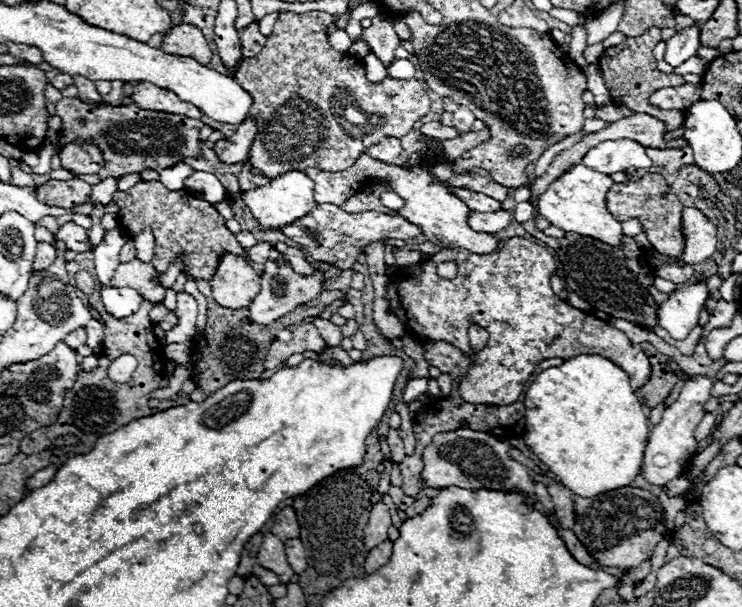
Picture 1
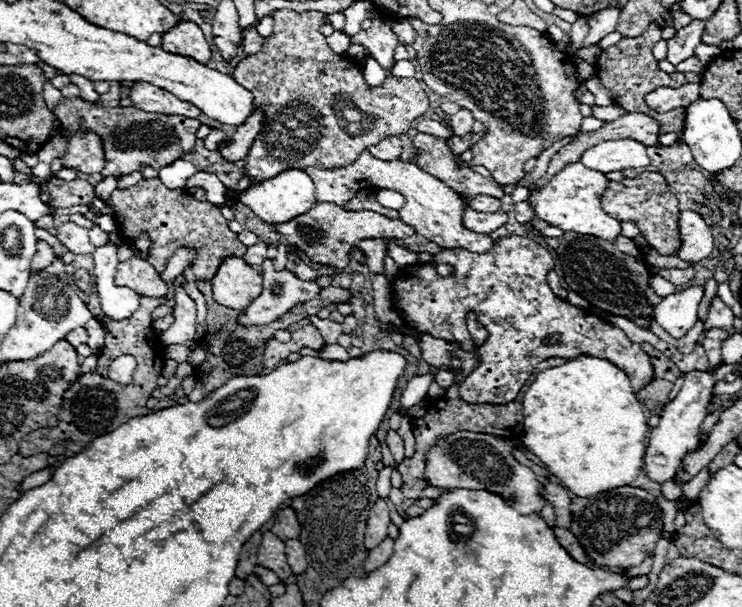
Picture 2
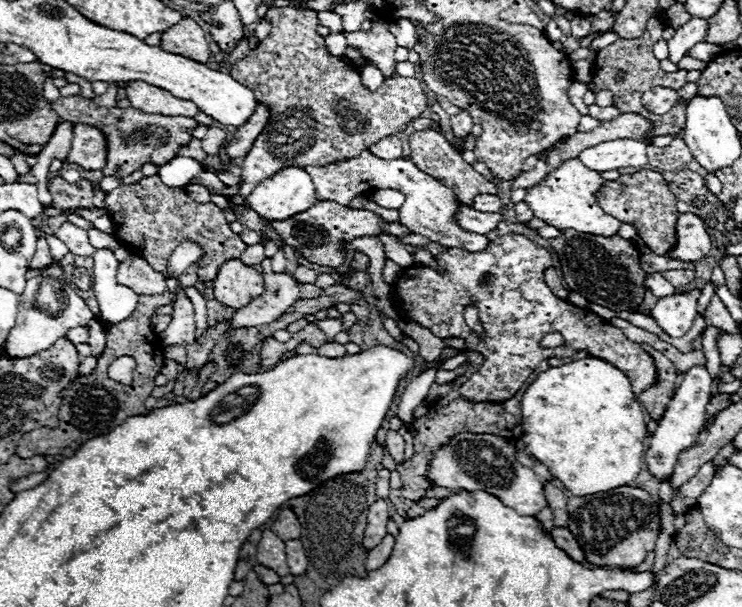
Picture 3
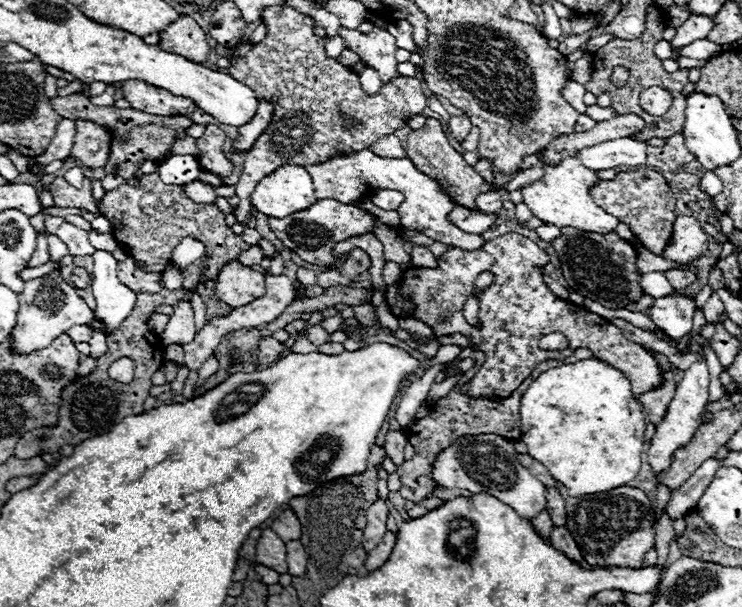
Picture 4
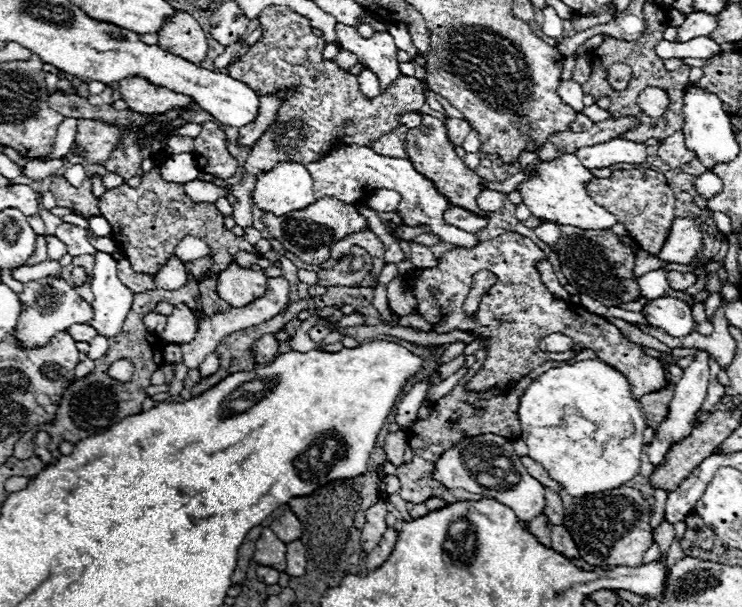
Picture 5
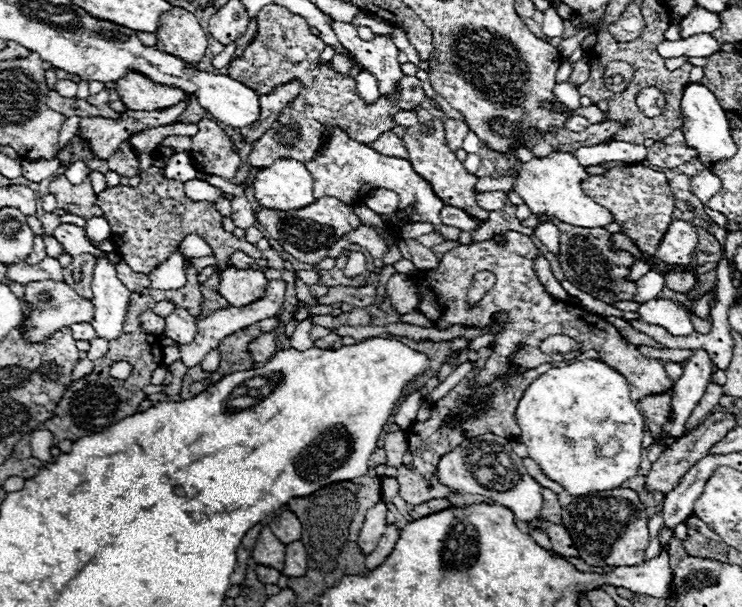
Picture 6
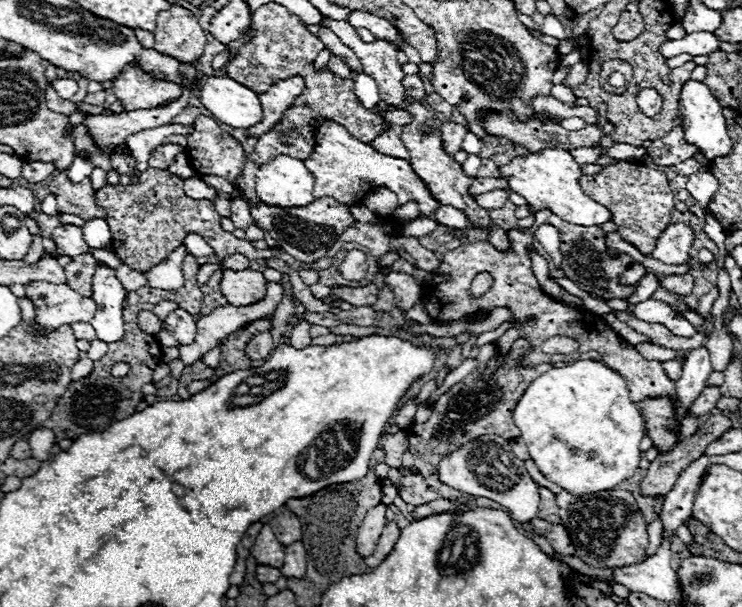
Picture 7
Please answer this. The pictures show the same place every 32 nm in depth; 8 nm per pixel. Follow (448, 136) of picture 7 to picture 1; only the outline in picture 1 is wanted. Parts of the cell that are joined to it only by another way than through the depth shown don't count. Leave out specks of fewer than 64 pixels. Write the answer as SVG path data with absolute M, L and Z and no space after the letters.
M458 106L458 110L454 112L454 128L458 128L458 132L462 132L462 134L470 132L474 120L476 120L476 116L466 106Z

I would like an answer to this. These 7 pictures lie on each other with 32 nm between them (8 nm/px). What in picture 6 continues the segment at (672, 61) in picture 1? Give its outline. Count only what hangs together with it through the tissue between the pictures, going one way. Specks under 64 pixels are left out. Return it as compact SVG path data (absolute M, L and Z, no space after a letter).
M694 6L692 12L680 24L680 28L682 28L680 36L684 40L694 34L712 34L718 28L718 24L720 24L718 14L712 14L712 12L706 12L704 8Z

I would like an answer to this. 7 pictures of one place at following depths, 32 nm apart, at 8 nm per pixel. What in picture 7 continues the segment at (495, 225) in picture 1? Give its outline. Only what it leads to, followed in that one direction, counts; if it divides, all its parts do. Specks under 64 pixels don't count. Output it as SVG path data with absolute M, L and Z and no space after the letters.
M442 206L442 208L438 208L436 216L438 216L438 220L440 220L444 226L450 226L450 228L460 228L460 230L470 230L470 228L474 228L472 222L464 216L464 212L460 212L458 208L452 208L452 206Z

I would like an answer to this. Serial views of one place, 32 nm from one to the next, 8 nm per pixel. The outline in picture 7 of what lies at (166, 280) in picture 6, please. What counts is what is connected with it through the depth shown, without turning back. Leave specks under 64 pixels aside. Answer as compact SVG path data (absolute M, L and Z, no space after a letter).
M178 246L162 264L154 266L146 272L148 284L158 290L175 290L184 285L184 274L182 274L182 260L186 256L184 246Z

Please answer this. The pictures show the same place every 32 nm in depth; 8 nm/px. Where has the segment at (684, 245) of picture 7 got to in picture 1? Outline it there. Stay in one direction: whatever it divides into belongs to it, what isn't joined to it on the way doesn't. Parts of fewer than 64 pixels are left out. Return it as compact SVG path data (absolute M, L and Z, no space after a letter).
M684 208L682 226L686 234L686 250L682 254L684 262L698 264L716 252L716 224L698 208Z

